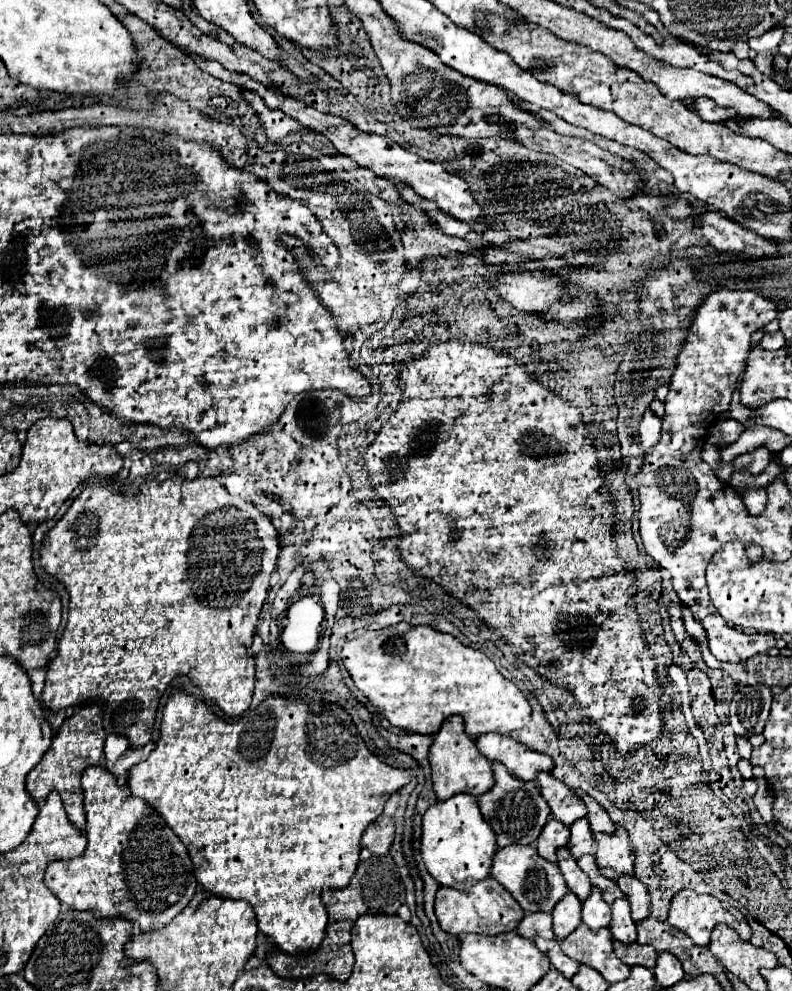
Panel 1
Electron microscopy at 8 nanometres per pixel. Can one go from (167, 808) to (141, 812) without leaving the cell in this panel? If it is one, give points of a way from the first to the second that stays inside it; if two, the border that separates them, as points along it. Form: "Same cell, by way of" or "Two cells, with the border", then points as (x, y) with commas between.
Two cells, with the border (126, 786), (130, 789), (130, 794), (133, 797), (144, 799), (183, 842), (193, 862), (194, 874), (196, 874), (198, 882)

